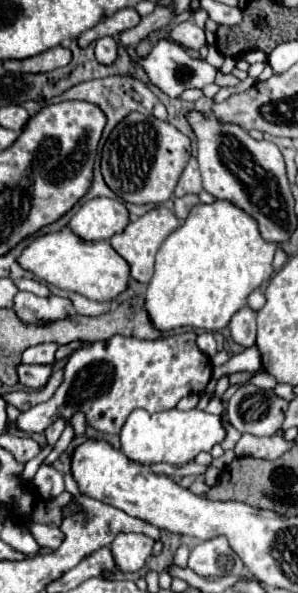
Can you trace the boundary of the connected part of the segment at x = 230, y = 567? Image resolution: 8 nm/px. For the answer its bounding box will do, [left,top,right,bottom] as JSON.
[189,537,243,575]

